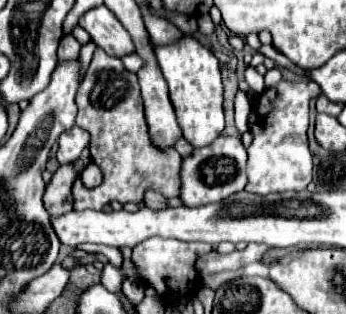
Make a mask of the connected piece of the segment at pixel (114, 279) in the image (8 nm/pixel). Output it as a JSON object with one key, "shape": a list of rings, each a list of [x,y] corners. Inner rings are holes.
{"shape":[[[106,263],[106,265],[104,265],[102,285],[104,285],[108,291],[116,293],[118,297],[120,297],[120,283],[122,283],[122,279],[124,279],[124,273],[122,273],[122,269],[116,269],[116,267],[112,267],[110,263]]]}

